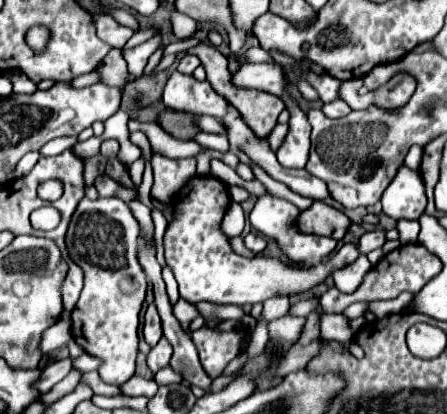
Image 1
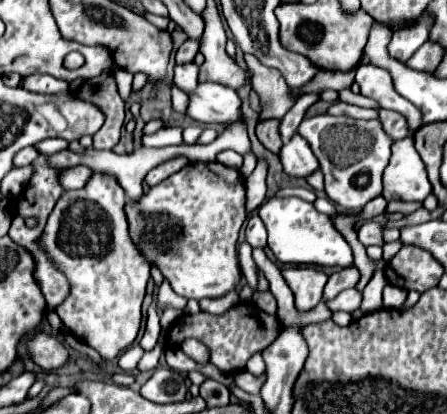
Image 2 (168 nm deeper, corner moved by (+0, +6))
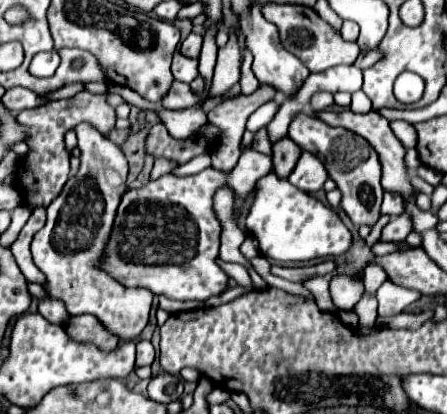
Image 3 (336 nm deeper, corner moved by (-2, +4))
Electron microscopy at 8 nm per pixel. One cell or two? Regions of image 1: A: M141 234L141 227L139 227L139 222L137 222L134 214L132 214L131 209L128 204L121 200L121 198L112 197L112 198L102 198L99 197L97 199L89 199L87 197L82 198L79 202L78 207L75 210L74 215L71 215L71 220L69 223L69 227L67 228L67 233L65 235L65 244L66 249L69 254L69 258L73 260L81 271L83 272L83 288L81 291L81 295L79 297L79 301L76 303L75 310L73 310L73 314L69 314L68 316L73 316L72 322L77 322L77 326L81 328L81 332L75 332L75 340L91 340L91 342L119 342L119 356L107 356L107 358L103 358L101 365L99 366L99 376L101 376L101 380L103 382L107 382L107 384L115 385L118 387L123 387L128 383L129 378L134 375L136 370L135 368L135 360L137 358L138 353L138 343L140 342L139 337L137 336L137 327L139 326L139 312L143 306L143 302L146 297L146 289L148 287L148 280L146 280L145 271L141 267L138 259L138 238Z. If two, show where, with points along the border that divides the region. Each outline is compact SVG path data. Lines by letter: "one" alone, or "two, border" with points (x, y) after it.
A: one

